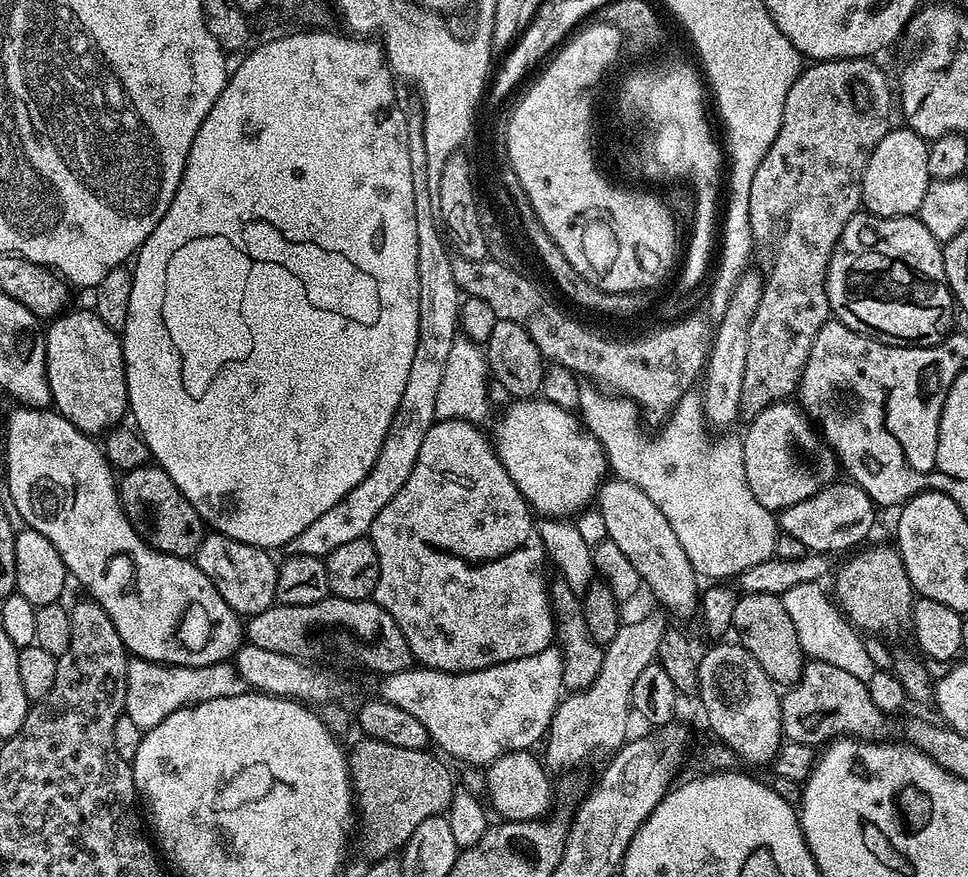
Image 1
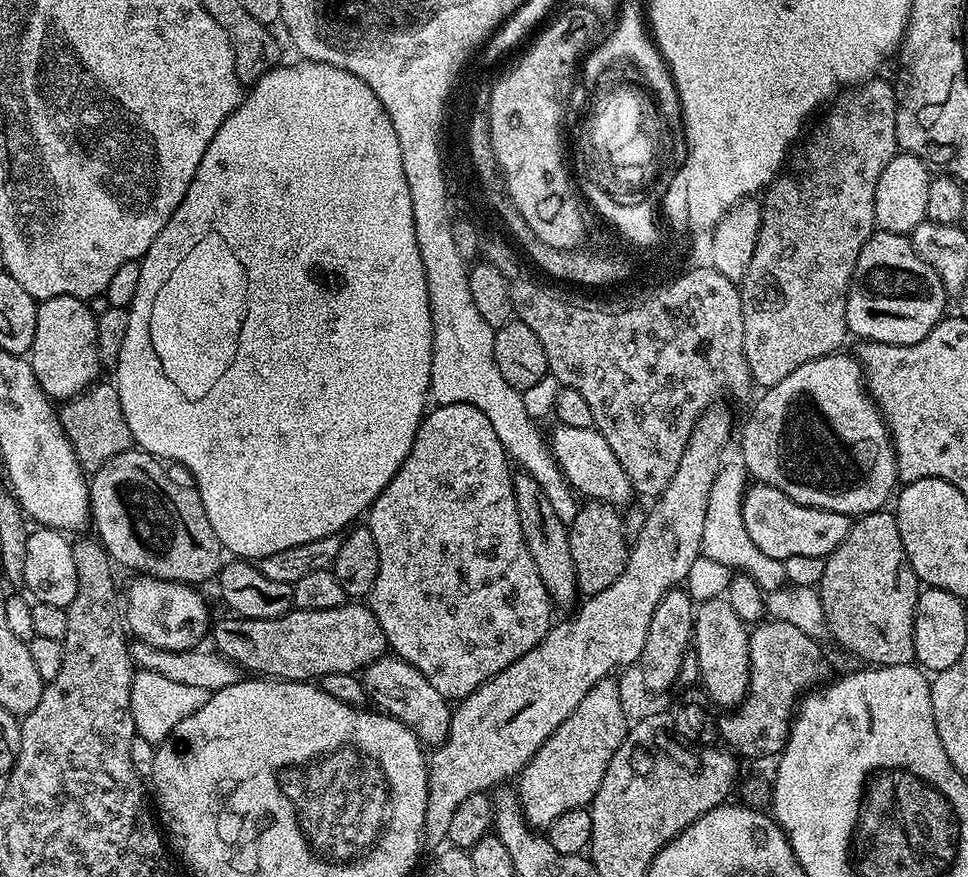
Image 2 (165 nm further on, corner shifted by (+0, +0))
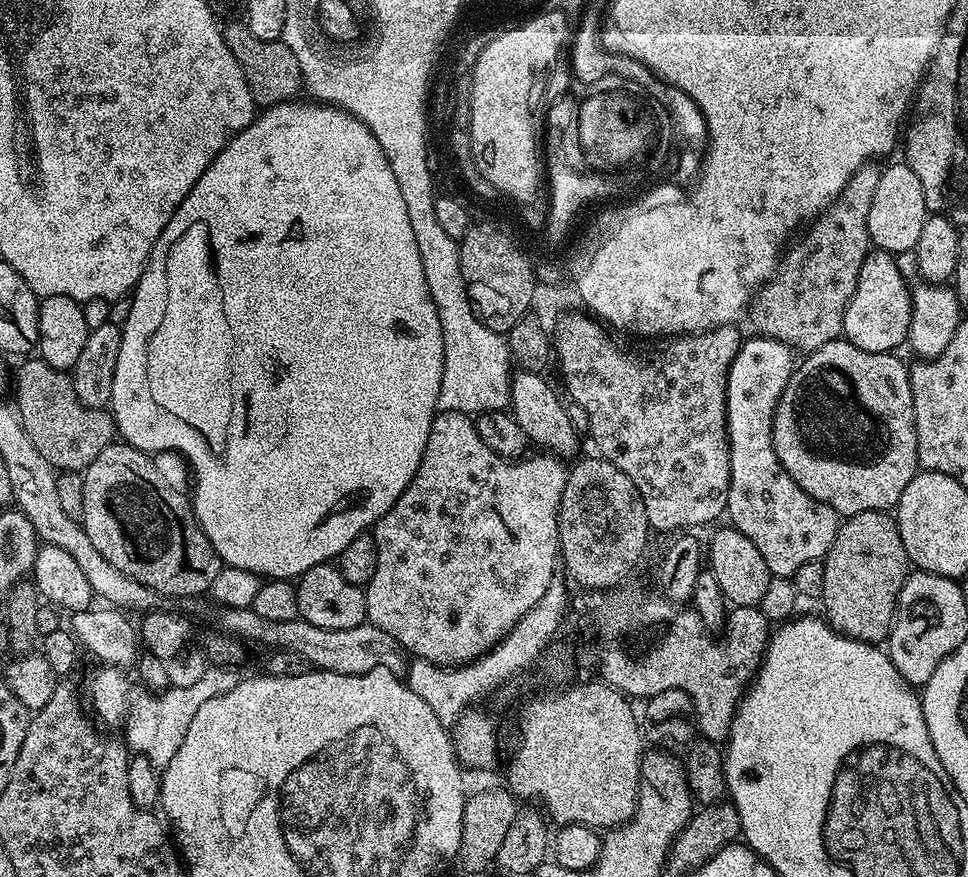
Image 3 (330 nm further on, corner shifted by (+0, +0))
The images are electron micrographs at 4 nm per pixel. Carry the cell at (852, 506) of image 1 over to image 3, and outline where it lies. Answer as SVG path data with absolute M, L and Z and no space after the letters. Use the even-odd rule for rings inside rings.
M753 335L753 340L745 339L730 366L728 385L726 386L726 422L728 423L728 449L730 450L730 494L728 495L728 511L726 513L731 527L737 529L754 546L762 558L766 558L766 566L773 577L791 578L794 570L805 562L823 560L834 542L836 531L842 523L841 517L830 506L810 498L790 474L778 462L778 454L774 451L772 441L772 419L776 404L782 398L782 390L786 382L790 382L794 371L793 349L769 336Z

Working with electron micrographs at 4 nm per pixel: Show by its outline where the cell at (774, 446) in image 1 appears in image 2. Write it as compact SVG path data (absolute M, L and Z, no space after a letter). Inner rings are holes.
M838 351L832 353L831 356L814 358L814 362L806 362L802 366L798 366L798 370L794 370L794 374L786 374L786 378L782 378L782 382L778 382L773 388L767 389L763 393L764 397L753 406L752 413L749 414L748 421L744 424L744 433L741 436L739 433L738 444L740 440L740 452L744 455L742 463L747 469L747 475L753 481L766 486L774 486L774 490L782 490L782 494L794 498L794 502L798 502L807 508L821 508L827 512L837 512L849 518L859 518L870 512L881 511L887 505L884 503L888 499L888 503L893 499L898 488L896 451L892 445L892 436L888 432L888 424L884 420L884 415L876 407L871 396L868 395L864 369L860 367L860 361L856 359L855 355L844 355L843 351Z

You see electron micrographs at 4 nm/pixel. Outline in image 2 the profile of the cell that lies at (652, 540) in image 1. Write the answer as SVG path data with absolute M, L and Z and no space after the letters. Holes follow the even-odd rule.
M560 424L553 430L552 436L550 432L550 447L562 474L581 497L613 506L628 506L633 503L634 489L630 478L626 478L622 462L614 458L614 450L610 450L606 438L602 438L597 428L593 426L578 430L578 426Z

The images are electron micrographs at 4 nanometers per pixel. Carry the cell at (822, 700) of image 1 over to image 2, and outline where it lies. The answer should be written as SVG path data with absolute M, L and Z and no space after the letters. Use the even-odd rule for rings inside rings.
M771 618L757 623L749 631L748 693L741 704L725 711L724 717L720 716L718 720L719 739L737 757L749 756L752 760L760 760L763 756L776 758L784 751L798 701L809 690L815 689L828 672L828 664L823 660L824 652L816 643L817 637L803 633L789 622Z

